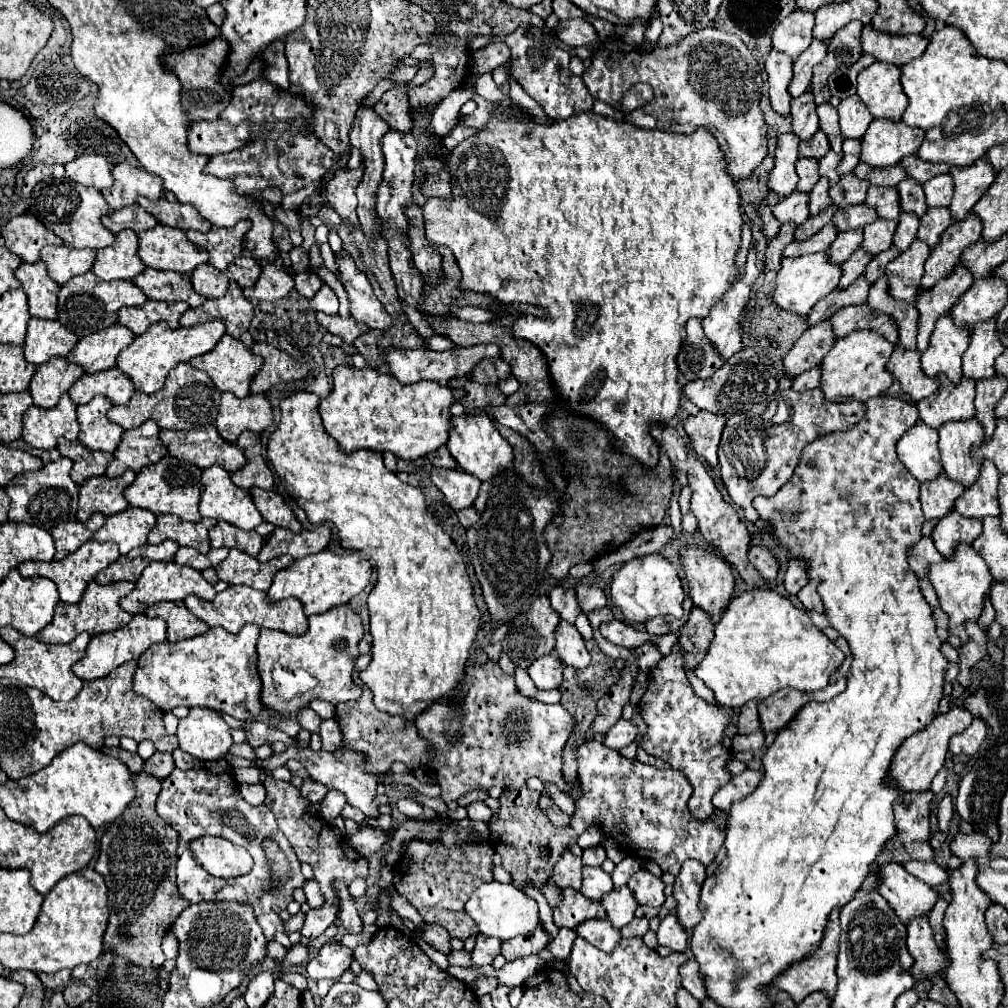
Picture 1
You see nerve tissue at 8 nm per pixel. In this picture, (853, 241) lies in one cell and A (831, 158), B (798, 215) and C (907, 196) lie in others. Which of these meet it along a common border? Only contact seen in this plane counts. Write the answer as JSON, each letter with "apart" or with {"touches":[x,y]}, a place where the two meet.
{"A":"apart","B":"apart","C":"apart"}

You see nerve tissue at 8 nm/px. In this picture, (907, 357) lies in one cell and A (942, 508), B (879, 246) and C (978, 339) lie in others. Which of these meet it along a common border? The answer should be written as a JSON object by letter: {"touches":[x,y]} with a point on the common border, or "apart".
{"A":"apart","B":"apart","C":"apart"}

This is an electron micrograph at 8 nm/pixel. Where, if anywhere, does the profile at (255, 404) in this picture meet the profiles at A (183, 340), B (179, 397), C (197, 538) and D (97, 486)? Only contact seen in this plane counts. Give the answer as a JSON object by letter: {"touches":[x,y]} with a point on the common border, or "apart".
{"A":"apart","B":{"touches":[218,408]},"C":"apart","D":"apart"}

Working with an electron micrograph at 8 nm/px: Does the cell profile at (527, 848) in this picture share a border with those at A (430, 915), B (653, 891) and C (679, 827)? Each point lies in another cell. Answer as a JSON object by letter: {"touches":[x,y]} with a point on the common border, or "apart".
{"A":{"touches":[491,845]},"B":"apart","C":{"touches":[573,829]}}

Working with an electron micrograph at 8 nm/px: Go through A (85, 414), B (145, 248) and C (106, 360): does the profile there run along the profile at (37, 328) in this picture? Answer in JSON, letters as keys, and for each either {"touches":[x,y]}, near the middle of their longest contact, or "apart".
{"A":"apart","B":"apart","C":{"touches":[73,347]}}

